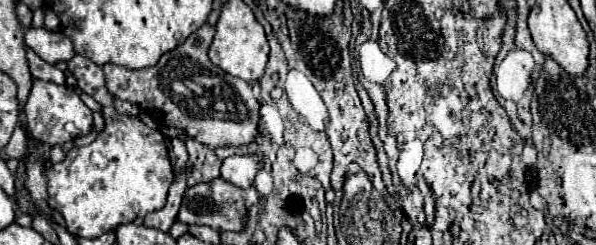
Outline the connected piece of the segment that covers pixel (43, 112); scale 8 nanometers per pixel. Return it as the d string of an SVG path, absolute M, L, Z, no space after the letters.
M33 80L33 88L29 94L29 100L25 104L25 118L31 128L31 134L35 140L43 144L63 144L63 126L67 122L73 122L81 134L87 134L91 130L91 110L83 104L83 100L75 94L73 88L57 86L53 82L41 82Z

